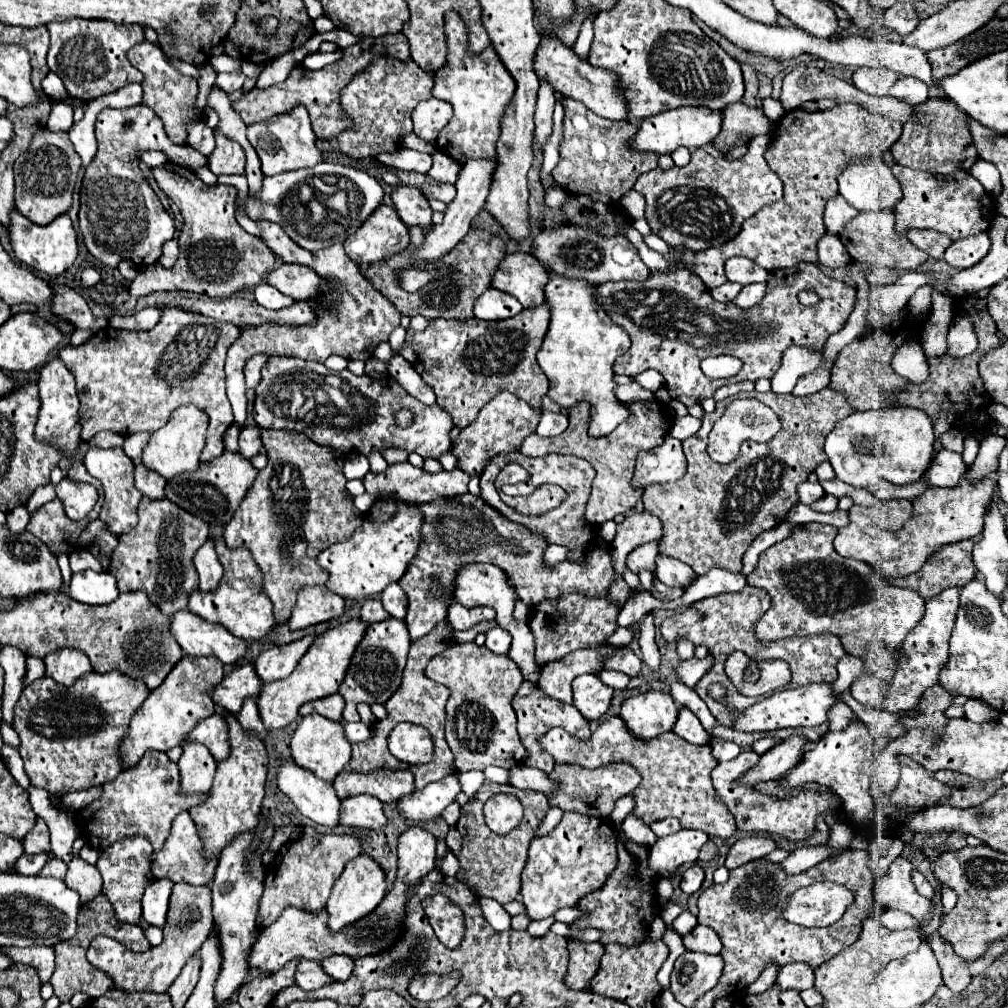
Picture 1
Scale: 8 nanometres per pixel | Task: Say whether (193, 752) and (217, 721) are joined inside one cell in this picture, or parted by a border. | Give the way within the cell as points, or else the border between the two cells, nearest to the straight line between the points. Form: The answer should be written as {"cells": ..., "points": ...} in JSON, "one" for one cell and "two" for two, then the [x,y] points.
{"cells":"two","points":[[184,743],[192,742],[205,745],[217,762]]}

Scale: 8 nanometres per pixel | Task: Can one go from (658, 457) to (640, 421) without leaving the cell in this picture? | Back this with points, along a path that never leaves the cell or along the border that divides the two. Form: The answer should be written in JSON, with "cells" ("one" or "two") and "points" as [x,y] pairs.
{"cells":"two","points":[[643,488],[633,486],[637,458],[643,450],[653,449],[661,445],[667,432]]}

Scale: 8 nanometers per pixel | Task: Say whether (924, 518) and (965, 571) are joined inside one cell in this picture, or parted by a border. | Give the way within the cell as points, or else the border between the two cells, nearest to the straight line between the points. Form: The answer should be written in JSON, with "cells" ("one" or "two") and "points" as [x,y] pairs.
{"cells":"two","points":[[890,579],[907,577],[912,573],[917,573],[920,567],[927,561],[927,558],[939,546],[957,543],[964,539],[976,539]]}

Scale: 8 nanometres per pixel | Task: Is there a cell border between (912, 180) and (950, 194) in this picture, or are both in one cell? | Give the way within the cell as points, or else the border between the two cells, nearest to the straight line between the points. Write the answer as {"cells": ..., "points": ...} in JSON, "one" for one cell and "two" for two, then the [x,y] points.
{"cells":"one","points":[[931,184]]}

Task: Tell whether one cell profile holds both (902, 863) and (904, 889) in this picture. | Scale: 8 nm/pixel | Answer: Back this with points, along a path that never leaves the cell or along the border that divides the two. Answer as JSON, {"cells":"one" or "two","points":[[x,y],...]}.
{"cells":"one","points":[[905,876]]}

